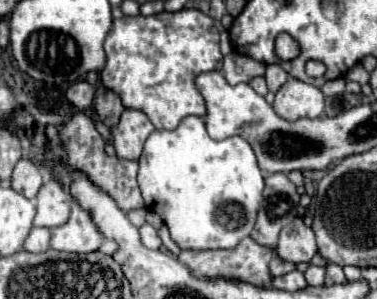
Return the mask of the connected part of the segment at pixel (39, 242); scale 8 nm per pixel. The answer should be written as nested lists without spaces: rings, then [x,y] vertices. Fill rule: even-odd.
[[[33,227],[29,237],[23,243],[23,249],[31,251],[31,253],[43,253],[43,251],[49,249],[49,239],[51,239],[51,231],[49,229]]]

